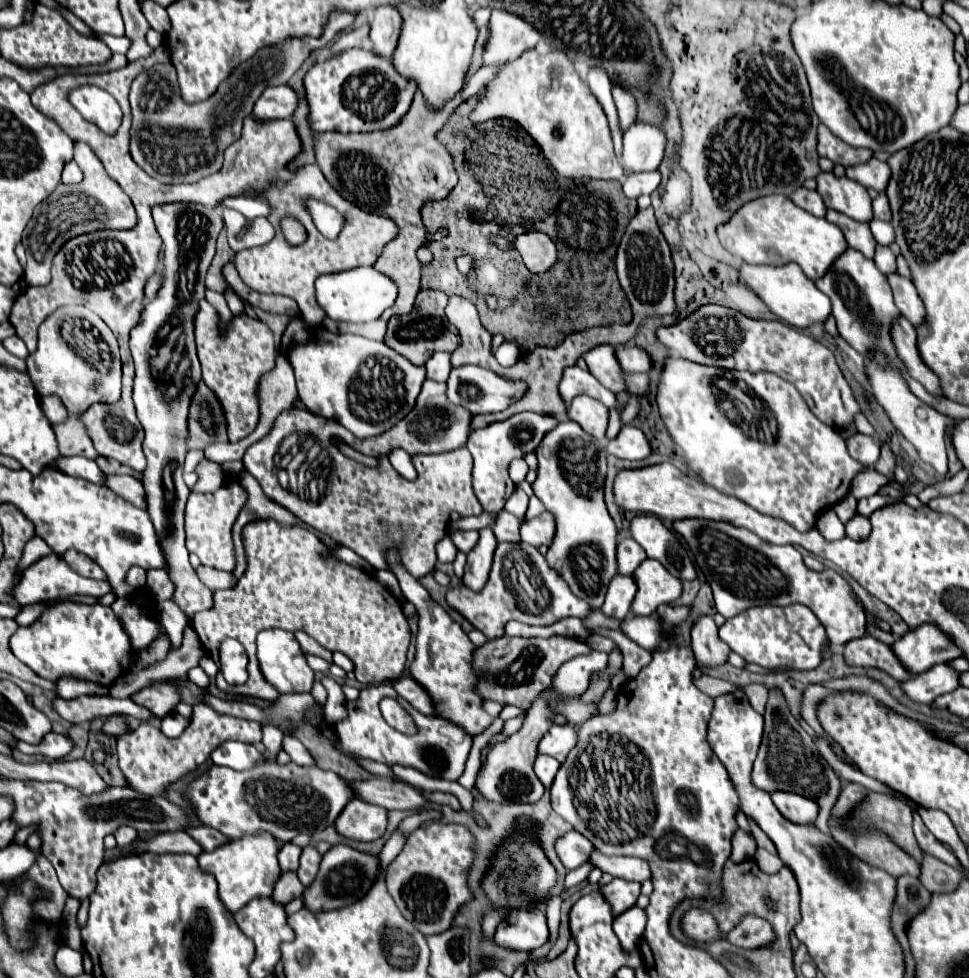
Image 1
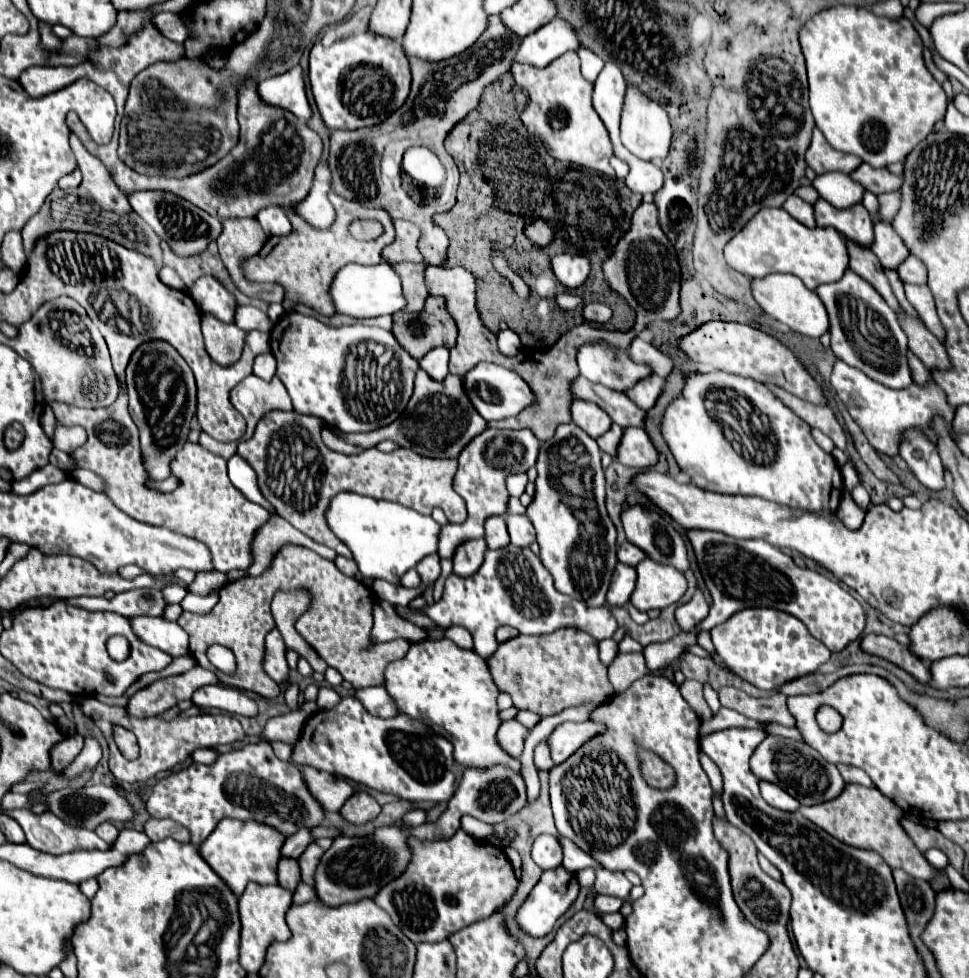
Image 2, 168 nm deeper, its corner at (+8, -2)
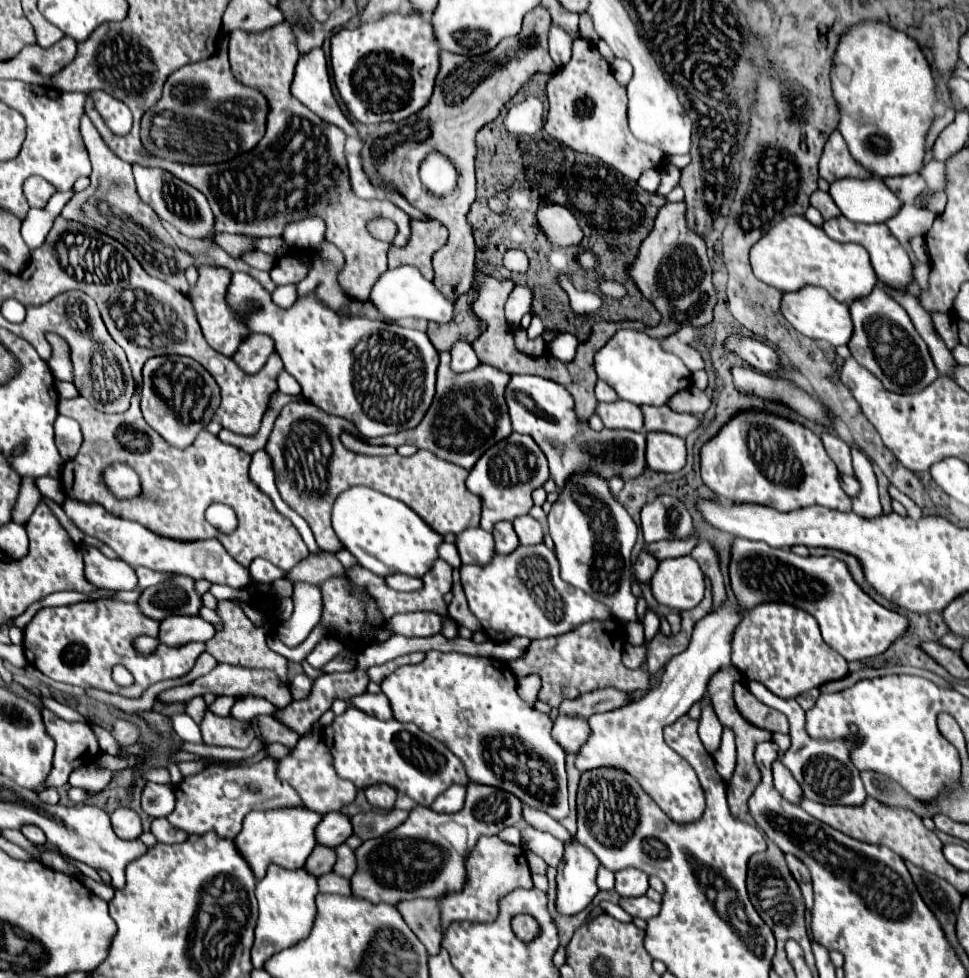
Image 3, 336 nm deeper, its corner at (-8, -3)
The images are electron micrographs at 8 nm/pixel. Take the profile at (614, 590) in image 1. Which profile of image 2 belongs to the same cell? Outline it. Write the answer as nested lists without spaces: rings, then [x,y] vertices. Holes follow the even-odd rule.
[[[618,563],[612,575],[612,585],[608,591],[608,607],[626,605],[636,583],[636,569],[624,563]]]

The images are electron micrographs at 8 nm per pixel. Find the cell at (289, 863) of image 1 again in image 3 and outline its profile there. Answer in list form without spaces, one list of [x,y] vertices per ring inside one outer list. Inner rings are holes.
[[[340,812],[324,814],[316,826],[316,842],[320,846],[340,846],[348,836],[352,836],[350,818]]]

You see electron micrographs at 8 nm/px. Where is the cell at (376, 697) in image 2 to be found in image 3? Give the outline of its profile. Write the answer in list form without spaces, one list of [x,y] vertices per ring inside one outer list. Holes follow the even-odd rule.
[[[364,692],[364,694],[358,694],[356,698],[352,698],[350,702],[374,718],[392,720],[392,706],[388,706],[388,698],[384,698],[384,692],[378,692],[378,694]]]

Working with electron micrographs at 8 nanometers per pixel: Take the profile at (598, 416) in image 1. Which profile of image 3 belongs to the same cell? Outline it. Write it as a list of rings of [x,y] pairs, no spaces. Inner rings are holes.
[[[616,400],[612,404],[598,404],[596,406],[598,416],[602,418],[604,426],[610,430],[642,430],[642,412],[640,406],[628,402],[628,400]]]

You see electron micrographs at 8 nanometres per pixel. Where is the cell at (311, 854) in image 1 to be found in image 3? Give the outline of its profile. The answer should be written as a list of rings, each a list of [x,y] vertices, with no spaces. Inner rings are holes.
[[[346,844],[336,846],[336,866],[332,868],[332,872],[340,874],[344,878],[350,878],[354,874],[354,868],[356,868],[354,852]]]

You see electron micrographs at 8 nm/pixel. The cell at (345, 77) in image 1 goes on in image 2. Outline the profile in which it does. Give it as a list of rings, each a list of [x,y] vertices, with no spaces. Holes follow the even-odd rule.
[[[364,31],[330,47],[318,41],[310,51],[310,85],[328,129],[360,129],[386,121],[404,105],[410,83],[410,63],[396,39]]]

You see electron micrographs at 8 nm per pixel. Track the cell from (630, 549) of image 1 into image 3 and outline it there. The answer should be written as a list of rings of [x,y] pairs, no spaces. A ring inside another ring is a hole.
[[[698,534],[686,540],[662,540],[662,542],[652,542],[646,546],[646,552],[652,554],[656,560],[666,560],[666,558],[678,558],[690,554],[694,544],[698,542]]]

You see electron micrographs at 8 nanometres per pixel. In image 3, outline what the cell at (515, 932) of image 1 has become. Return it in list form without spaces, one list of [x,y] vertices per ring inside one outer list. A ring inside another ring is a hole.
[[[580,842],[566,844],[564,860],[558,866],[558,894],[556,894],[556,910],[562,916],[574,916],[582,912],[598,892],[596,886],[596,870],[600,862],[596,856],[582,846]]]

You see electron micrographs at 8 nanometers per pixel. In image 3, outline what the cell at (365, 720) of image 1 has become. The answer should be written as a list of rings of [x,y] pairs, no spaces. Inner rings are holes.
[[[352,704],[344,714],[334,718],[328,732],[322,730],[322,736],[324,734],[332,738],[330,754],[338,776],[354,782],[356,788],[388,784],[416,800],[420,806],[430,806],[452,784],[468,786],[470,782],[464,764],[460,764],[460,758],[456,758],[444,742],[406,722],[382,722],[362,710],[356,710]]]

